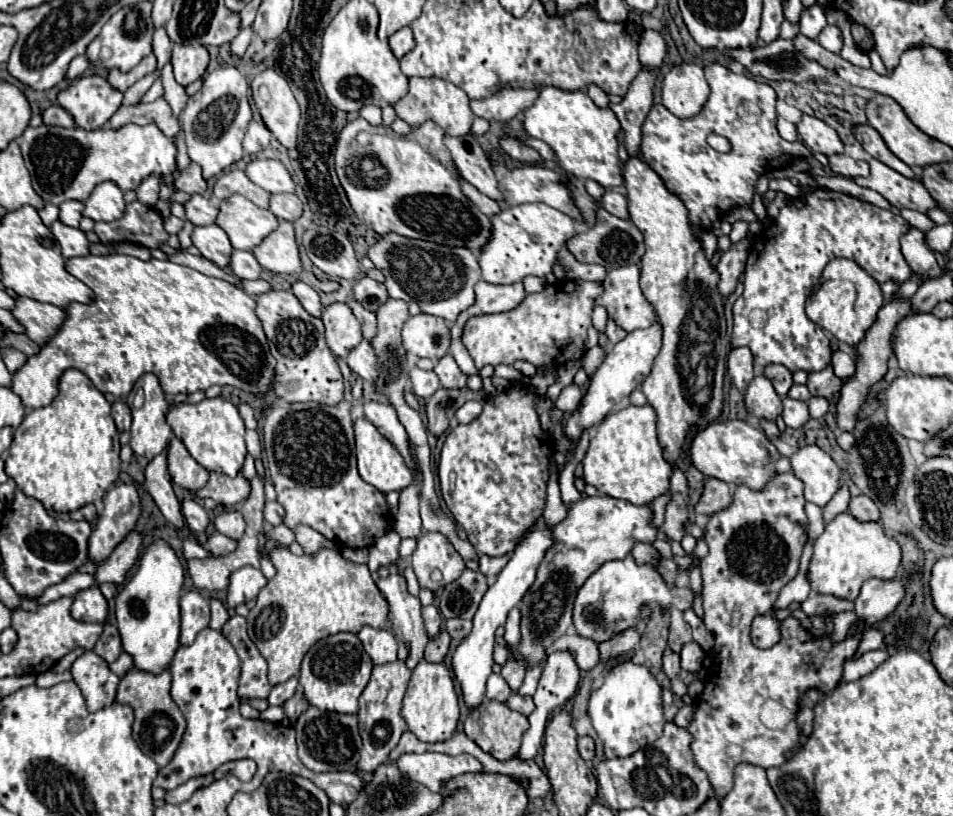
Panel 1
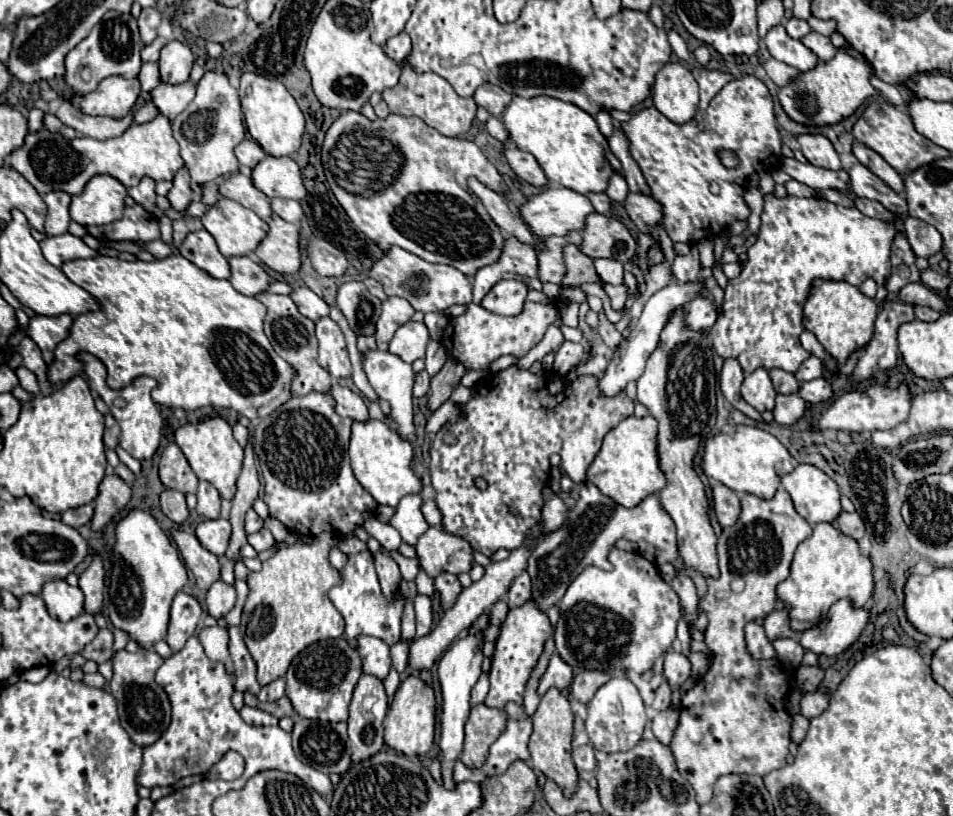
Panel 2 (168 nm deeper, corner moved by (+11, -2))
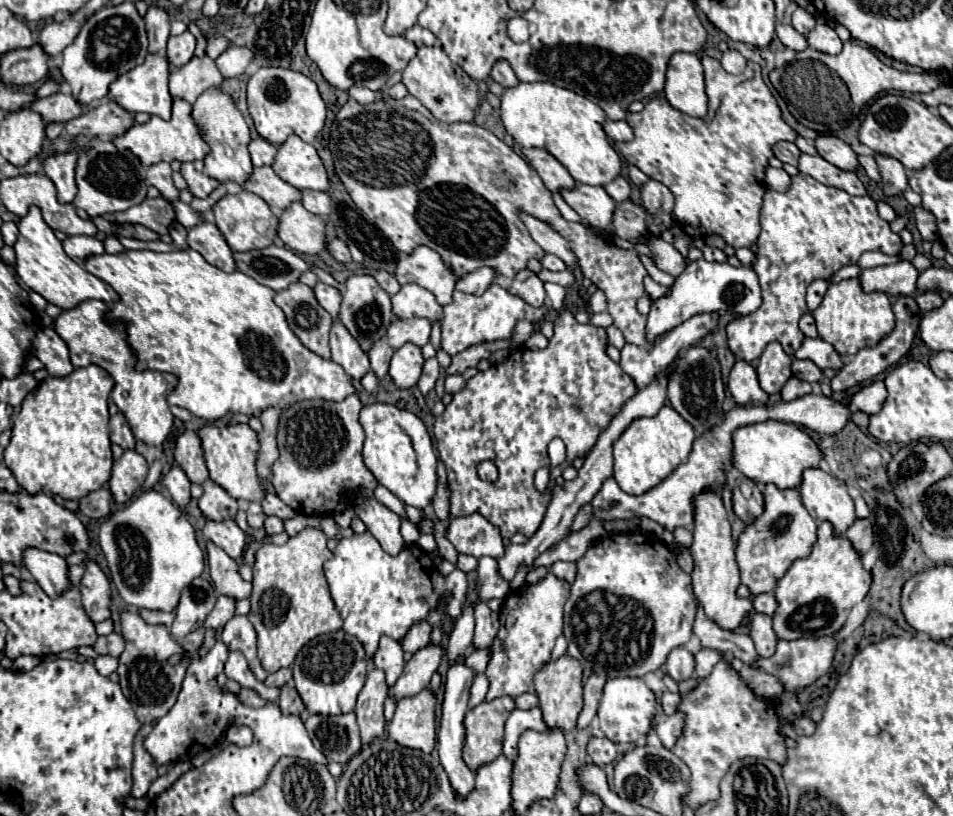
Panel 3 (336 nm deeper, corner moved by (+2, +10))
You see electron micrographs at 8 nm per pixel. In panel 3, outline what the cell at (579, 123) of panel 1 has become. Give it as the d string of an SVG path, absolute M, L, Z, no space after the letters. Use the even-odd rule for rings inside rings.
M518 83L504 91L500 117L518 145L546 149L578 183L604 185L620 175L620 155L602 129L602 123L606 121L604 111L570 89L554 83Z

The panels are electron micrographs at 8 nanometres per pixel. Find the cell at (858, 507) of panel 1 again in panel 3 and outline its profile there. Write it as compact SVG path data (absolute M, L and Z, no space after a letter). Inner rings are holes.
M856 519L850 527L848 527L848 531L844 533L848 539L850 539L850 543L856 547L856 551L860 551L862 555L872 547L872 525L870 525L870 521L868 519Z

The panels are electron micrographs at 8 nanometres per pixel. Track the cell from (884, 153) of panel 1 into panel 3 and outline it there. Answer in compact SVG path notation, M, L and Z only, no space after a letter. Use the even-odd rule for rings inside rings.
M876 153L876 163L880 167L880 175L882 175L882 187L886 191L886 195L896 195L902 193L908 187L908 177L906 177L906 167L888 155Z

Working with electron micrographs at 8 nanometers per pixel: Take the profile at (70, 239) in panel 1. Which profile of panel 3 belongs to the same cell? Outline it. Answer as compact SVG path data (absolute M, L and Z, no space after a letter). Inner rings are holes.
M76 235L76 237L66 237L62 241L66 255L76 261L78 265L84 263L84 259L88 255L98 255L104 253L104 243L98 237L90 237L90 235Z

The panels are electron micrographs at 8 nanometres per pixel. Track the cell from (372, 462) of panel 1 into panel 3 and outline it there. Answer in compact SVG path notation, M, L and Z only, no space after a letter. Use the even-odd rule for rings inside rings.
M390 403L364 405L360 411L360 425L366 431L364 465L380 485L392 491L402 503L424 509L436 493L436 453L432 439L414 413Z

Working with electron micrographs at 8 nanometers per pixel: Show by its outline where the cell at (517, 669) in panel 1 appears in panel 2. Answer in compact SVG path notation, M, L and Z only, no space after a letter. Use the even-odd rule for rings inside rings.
M529 601L521 607L509 609L505 621L501 623L499 637L495 641L495 653L491 657L491 671L489 671L491 689L489 689L489 695L485 699L485 705L495 707L495 709L503 709L509 701L523 705L525 685L531 677L533 667L537 665L539 655L543 653L545 641L551 635L553 635L553 627L549 623L549 617L545 611L539 611L535 601Z

